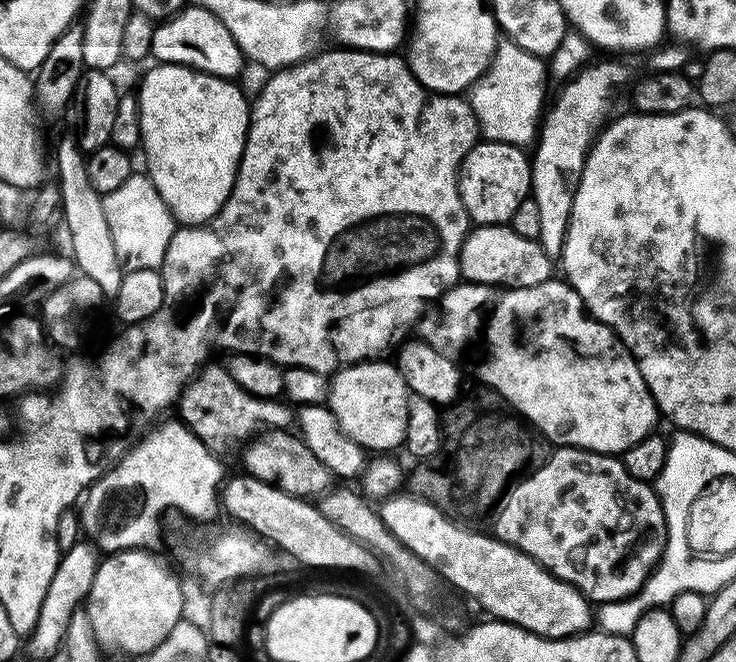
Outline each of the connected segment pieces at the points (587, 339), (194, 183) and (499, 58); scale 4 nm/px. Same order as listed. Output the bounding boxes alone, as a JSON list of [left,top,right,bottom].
[[422,279,662,452],[142,71,249,229],[462,39,549,148]]

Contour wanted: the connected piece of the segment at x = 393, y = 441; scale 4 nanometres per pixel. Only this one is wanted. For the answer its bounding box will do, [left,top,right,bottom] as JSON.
[330,360,417,453]

